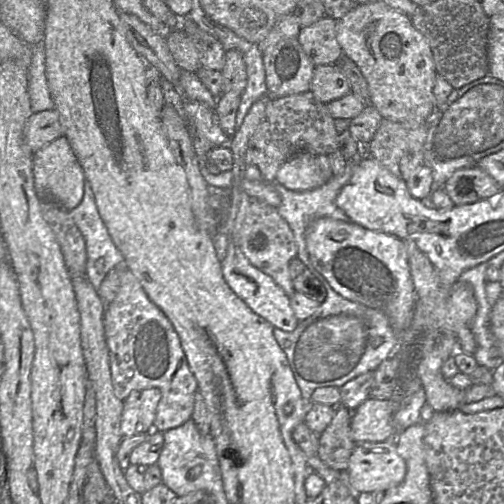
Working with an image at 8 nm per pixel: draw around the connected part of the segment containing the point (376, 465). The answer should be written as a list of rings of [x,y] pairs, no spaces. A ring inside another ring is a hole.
[[[395,441],[356,443],[349,459],[347,472],[352,490],[361,492],[386,491],[399,485],[406,475],[406,462],[397,452]]]

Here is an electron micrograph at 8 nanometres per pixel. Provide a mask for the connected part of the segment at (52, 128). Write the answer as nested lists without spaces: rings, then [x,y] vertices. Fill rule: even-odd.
[[[55,109],[32,113],[23,133],[26,144],[33,152],[64,136],[59,114]]]

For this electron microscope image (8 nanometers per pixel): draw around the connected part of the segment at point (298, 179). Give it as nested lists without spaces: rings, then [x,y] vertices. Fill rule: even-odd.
[[[301,152],[289,158],[278,170],[276,182],[293,191],[307,191],[325,184],[316,155]]]

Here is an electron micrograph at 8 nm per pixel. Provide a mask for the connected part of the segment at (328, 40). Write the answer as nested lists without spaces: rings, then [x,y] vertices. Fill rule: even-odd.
[[[324,16],[314,24],[301,28],[297,39],[304,52],[308,55],[315,66],[336,64],[344,55],[343,50],[336,38],[336,25],[337,20],[329,16]]]

